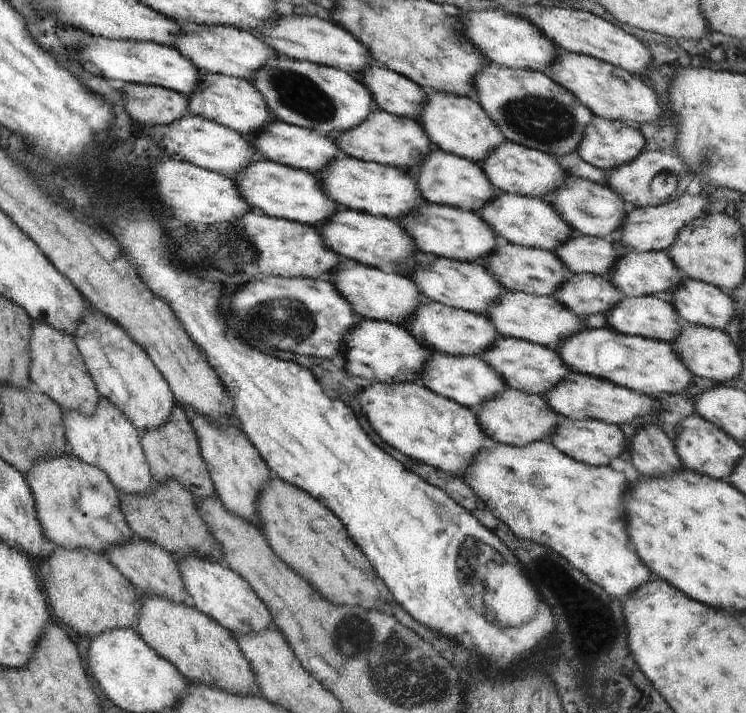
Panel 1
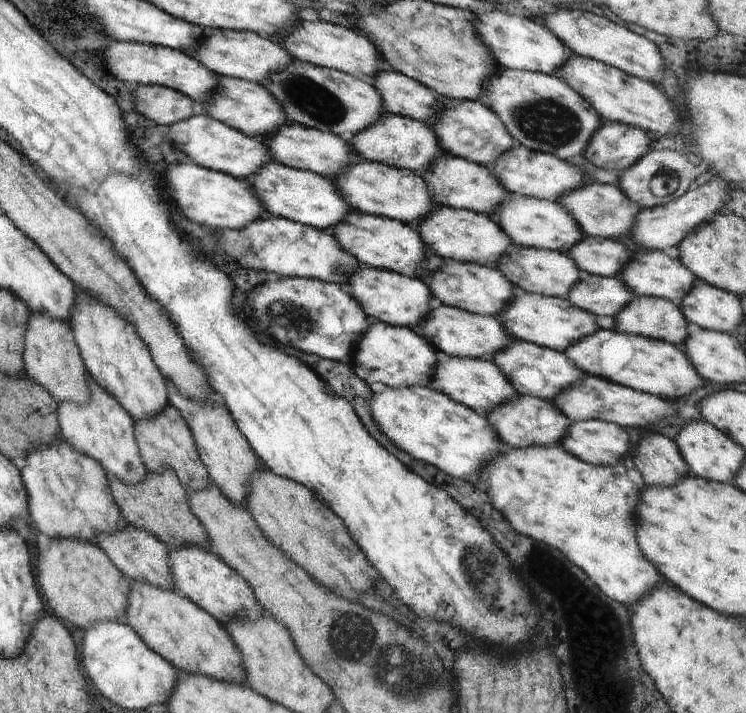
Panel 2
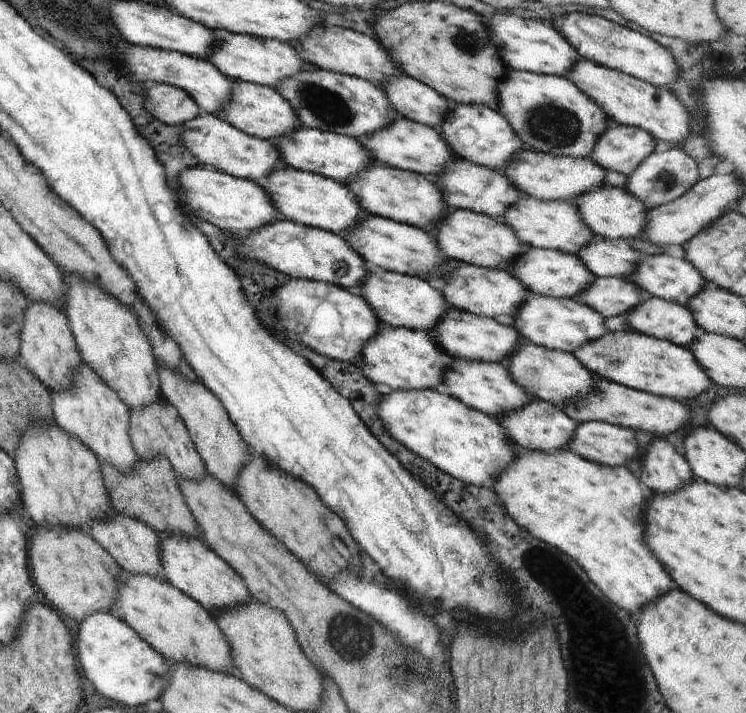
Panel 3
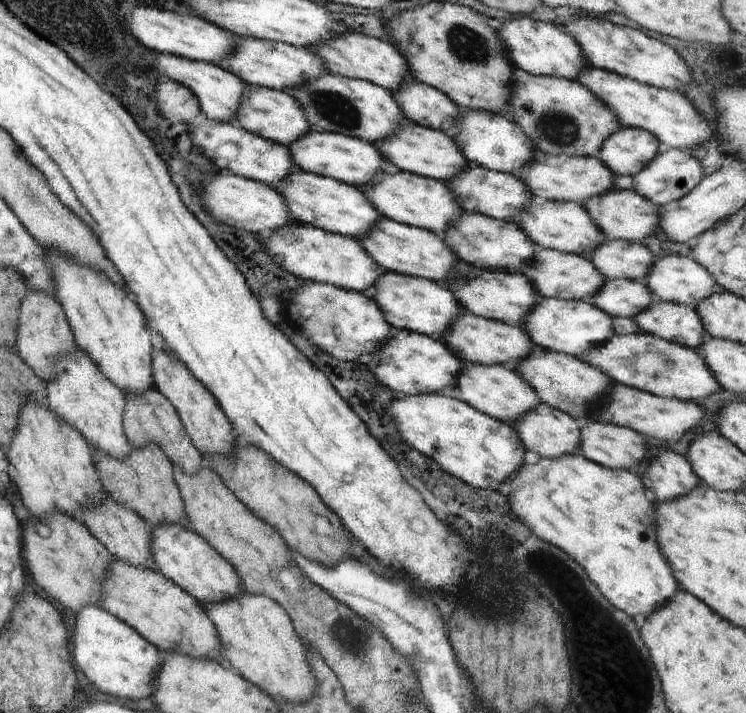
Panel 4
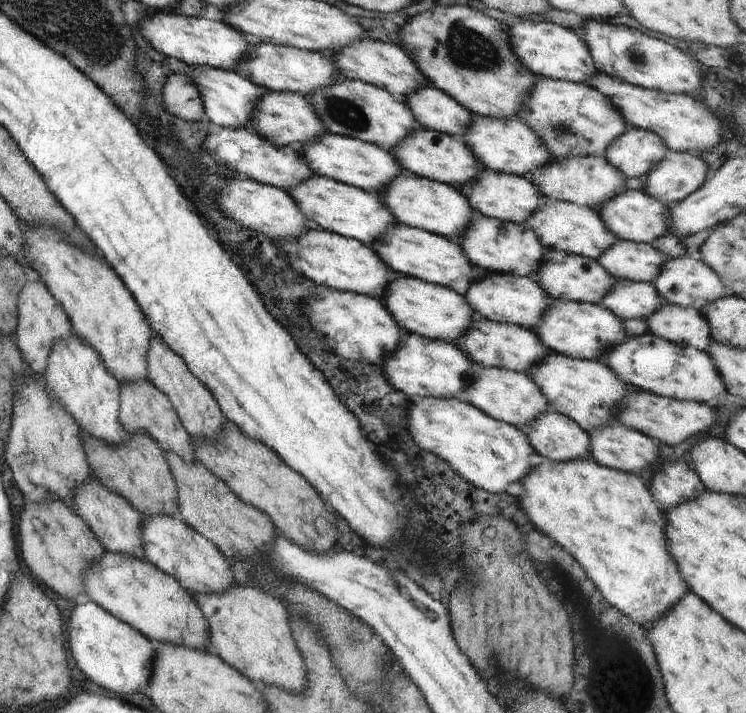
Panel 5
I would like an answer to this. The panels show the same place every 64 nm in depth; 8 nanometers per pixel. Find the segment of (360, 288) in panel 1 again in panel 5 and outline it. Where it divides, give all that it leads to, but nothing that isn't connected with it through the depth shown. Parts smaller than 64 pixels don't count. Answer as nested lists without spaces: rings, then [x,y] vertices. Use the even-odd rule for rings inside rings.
[[[399,274],[387,285],[382,301],[403,332],[412,332],[433,340],[457,341],[469,328],[471,318],[475,314],[460,289],[439,286]]]

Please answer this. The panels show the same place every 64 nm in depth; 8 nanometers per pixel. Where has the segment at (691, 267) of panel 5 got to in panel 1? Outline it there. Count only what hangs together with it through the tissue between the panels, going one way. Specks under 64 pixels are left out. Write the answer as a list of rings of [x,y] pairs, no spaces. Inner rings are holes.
[[[630,251],[618,258],[611,268],[608,278],[624,297],[656,295],[671,300],[671,294],[684,283],[684,275],[674,266],[666,251],[637,253]]]

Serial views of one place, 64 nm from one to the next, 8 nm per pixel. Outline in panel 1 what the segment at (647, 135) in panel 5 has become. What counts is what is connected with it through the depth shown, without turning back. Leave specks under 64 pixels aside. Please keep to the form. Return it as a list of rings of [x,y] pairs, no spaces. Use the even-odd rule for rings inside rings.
[[[594,115],[575,151],[584,162],[608,172],[634,160],[647,148],[637,128]]]

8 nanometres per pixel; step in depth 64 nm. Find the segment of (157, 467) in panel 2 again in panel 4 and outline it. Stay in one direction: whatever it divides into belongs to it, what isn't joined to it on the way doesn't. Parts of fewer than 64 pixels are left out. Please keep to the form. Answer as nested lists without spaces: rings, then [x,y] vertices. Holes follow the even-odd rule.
[[[153,386],[142,390],[140,394],[124,395],[124,414],[122,426],[133,448],[144,448],[146,444],[156,444],[166,457],[182,468],[186,474],[196,474],[203,468],[205,460],[201,453],[194,447],[174,406]]]

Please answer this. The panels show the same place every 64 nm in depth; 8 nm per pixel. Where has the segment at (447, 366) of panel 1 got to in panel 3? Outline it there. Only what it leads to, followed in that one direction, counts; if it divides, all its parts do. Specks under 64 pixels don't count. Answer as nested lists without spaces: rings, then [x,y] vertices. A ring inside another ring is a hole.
[[[458,358],[453,359],[450,368],[446,370],[442,390],[451,398],[466,404],[468,408],[498,420],[506,416],[508,412],[523,408],[531,399],[528,392],[524,392],[524,388],[520,388],[514,382],[504,363],[470,362]]]

